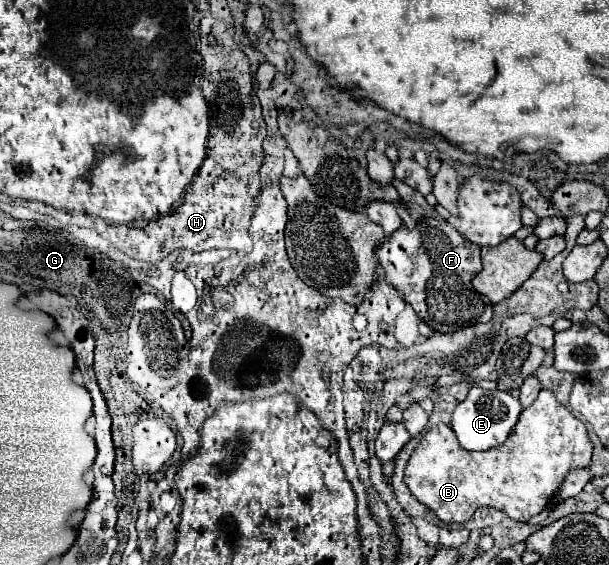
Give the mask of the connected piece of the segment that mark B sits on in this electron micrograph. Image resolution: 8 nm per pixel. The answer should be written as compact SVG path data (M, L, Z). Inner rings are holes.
M541 390L537 400L521 412L511 436L499 448L489 448L487 452L467 452L459 446L455 432L447 424L437 424L427 430L407 462L405 484L409 492L445 524L463 524L481 506L503 510L509 518L527 522L545 510L571 470L587 468L591 464L591 452L593 444L587 436L585 424L579 422L563 404L559 404L551 390Z

